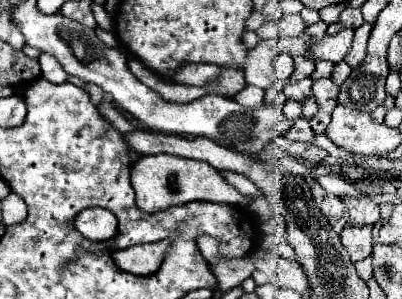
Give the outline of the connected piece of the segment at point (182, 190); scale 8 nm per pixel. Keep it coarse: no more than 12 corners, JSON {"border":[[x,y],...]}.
{"border":[[144,156],[132,166],[142,212],[194,200],[250,208],[210,164]]}

